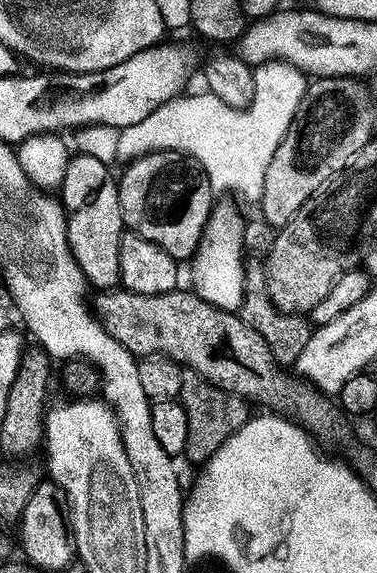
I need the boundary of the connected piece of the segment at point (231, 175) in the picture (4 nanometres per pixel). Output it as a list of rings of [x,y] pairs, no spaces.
[[[286,61],[262,63],[254,71],[254,98],[247,109],[228,107],[207,90],[202,94],[178,95],[141,122],[119,129],[116,162],[127,164],[162,150],[185,153],[208,171],[213,191],[240,190],[241,196],[249,198],[252,204],[259,203],[270,160],[300,113],[300,101],[308,91],[309,79]]]

